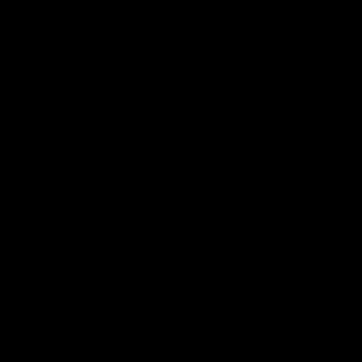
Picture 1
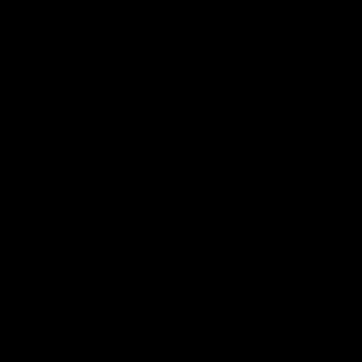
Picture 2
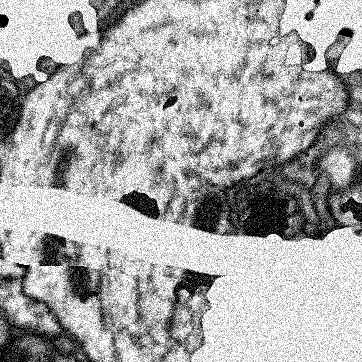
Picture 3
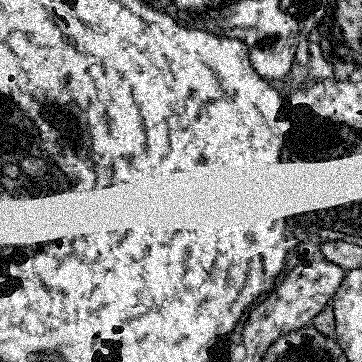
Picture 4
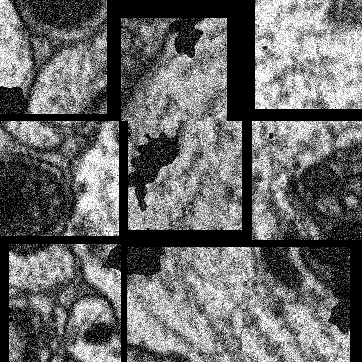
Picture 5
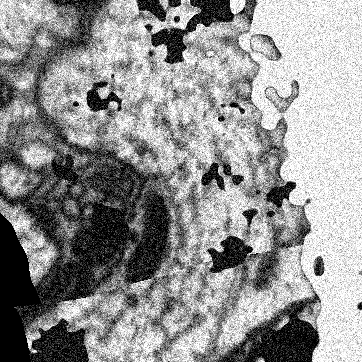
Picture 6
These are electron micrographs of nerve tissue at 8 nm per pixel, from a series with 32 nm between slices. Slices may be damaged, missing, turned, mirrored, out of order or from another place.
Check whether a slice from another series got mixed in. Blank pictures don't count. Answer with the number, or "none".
none

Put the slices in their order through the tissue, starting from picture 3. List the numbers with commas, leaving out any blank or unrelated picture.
3, 6, 4, 5

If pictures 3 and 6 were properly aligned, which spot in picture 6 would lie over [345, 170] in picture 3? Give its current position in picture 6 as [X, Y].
[28, 158]

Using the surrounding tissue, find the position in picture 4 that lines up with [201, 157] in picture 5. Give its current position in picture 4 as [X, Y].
[163, 243]

